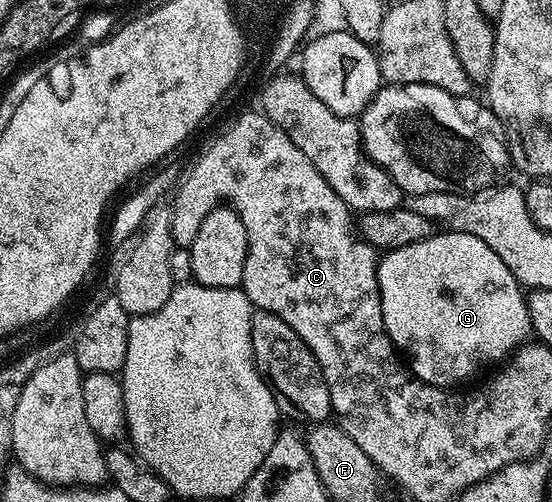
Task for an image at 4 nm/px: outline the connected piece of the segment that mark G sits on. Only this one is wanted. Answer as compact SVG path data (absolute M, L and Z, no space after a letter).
M440 230L422 242L385 251L379 257L376 273L385 332L402 353L408 369L422 382L436 388L460 386L479 368L511 357L532 332L528 302L521 284L514 274L510 274L506 262L502 262L502 258L482 242L482 238L474 238L474 234Z

